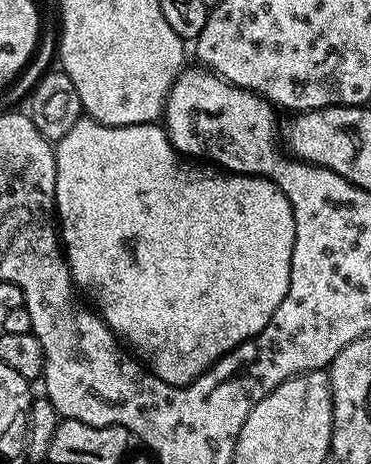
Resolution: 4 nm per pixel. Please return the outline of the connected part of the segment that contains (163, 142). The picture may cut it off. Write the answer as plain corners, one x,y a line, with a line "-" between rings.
80,119
74,130
66,134
66,138
57,140
54,144
54,199
60,242
64,257
68,260
73,285
93,300
91,303
95,311
107,322
108,329
129,349
136,348
132,350
148,371
174,388
194,383
213,364
217,364
220,357
234,351
251,336
258,335
268,325
270,318
274,318
274,310
282,306
286,290
290,290
290,262
294,254
296,223
294,210
286,194
282,194
279,186
265,176
225,172
219,167
181,156
170,142
167,131
159,123
110,126
99,124
96,120

